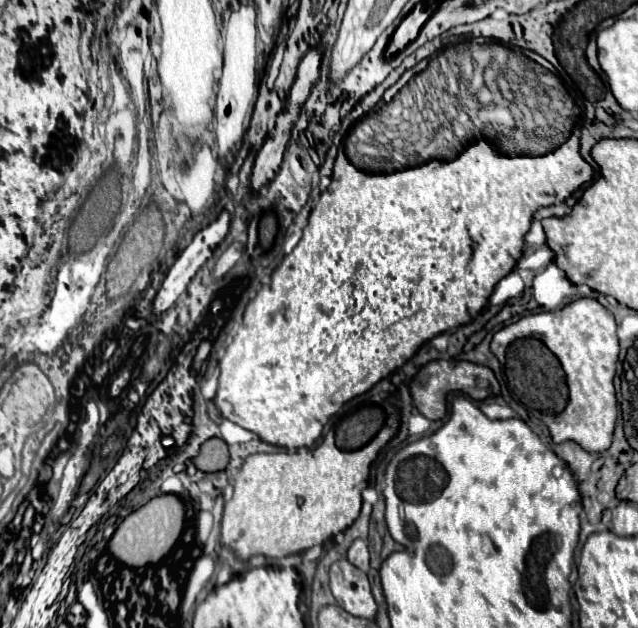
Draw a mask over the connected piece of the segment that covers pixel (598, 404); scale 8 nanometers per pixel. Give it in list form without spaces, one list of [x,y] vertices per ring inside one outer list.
[[[577,299],[561,311],[521,317],[493,335],[491,351],[503,353],[505,375],[513,395],[547,425],[553,443],[575,441],[589,453],[605,451],[611,445],[617,419],[613,375],[619,343],[615,329],[613,315],[599,301]]]

